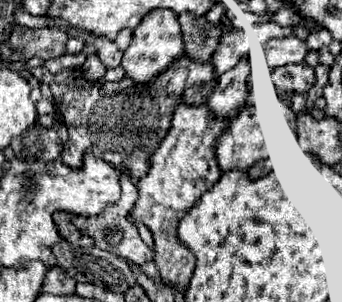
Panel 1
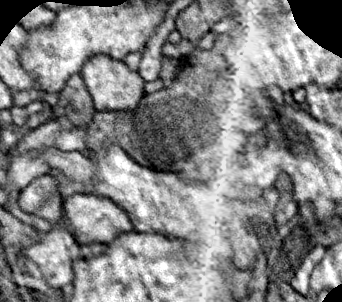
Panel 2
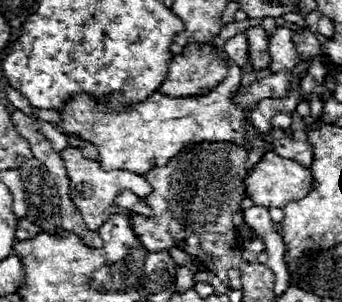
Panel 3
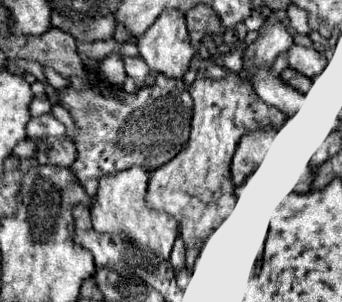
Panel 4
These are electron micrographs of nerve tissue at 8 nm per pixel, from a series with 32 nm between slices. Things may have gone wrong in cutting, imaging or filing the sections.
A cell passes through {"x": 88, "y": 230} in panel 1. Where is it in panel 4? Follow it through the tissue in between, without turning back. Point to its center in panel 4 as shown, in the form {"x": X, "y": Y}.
{"x": 121, "y": 207}

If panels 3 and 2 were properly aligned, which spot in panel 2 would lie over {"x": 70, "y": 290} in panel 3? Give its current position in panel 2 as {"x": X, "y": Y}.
{"x": 333, "y": 160}

